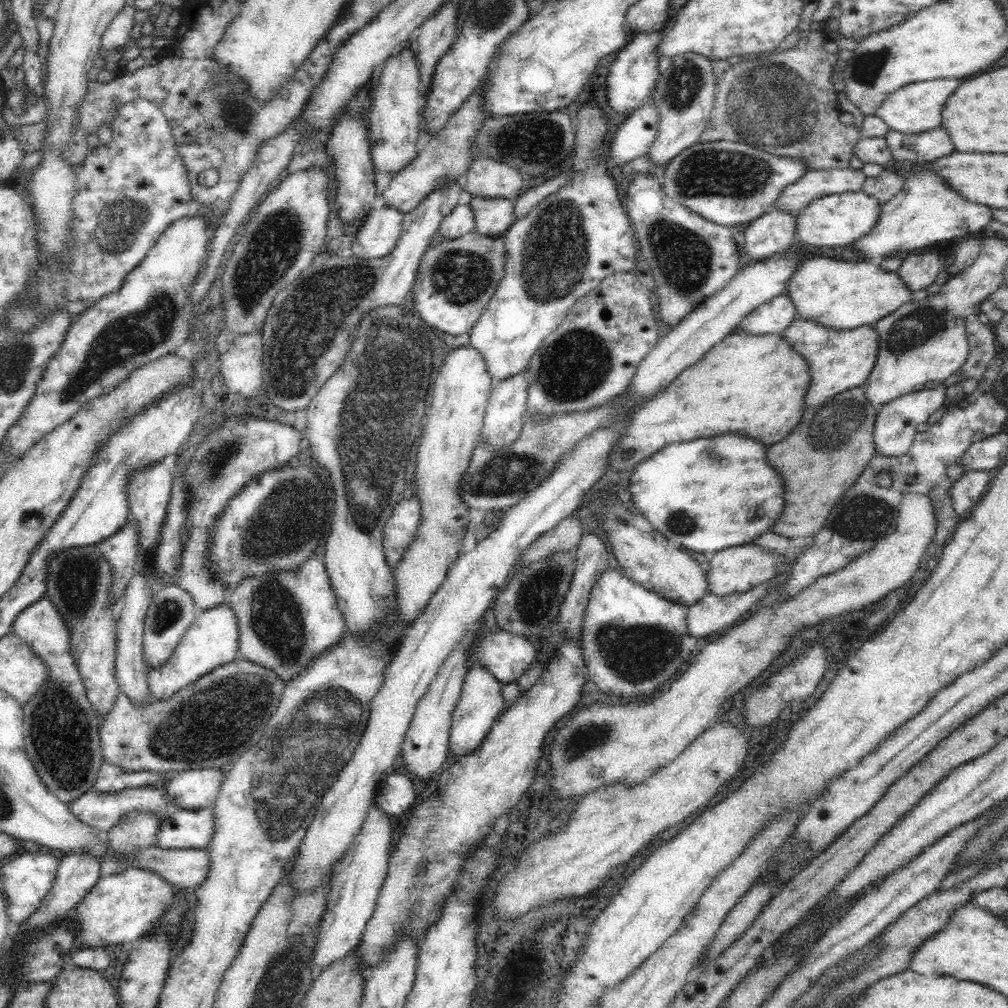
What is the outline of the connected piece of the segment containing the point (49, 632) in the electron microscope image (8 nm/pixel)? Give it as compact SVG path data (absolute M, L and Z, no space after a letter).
M38 598L34 604L26 606L15 618L11 632L29 644L49 668L49 677L46 679L45 685L42 685L41 689L23 705L23 730L25 731L26 749L28 749L30 761L34 764L38 777L60 802L70 803L74 798L78 798L92 789L102 767L103 757L98 736L98 726L102 724L102 715L92 708L86 698L82 679L78 675L72 655L70 655L70 633L66 631L66 625L58 610L54 609L50 599Z

